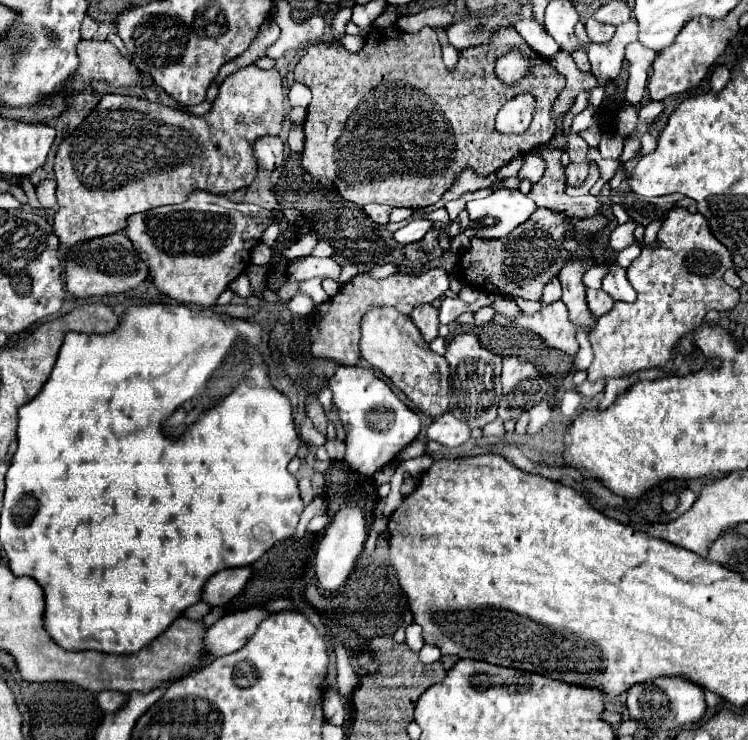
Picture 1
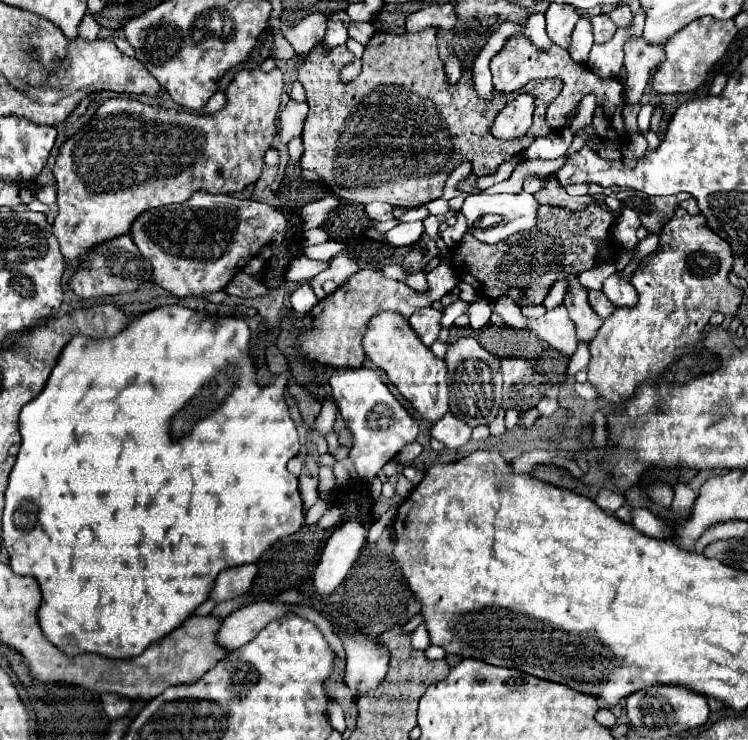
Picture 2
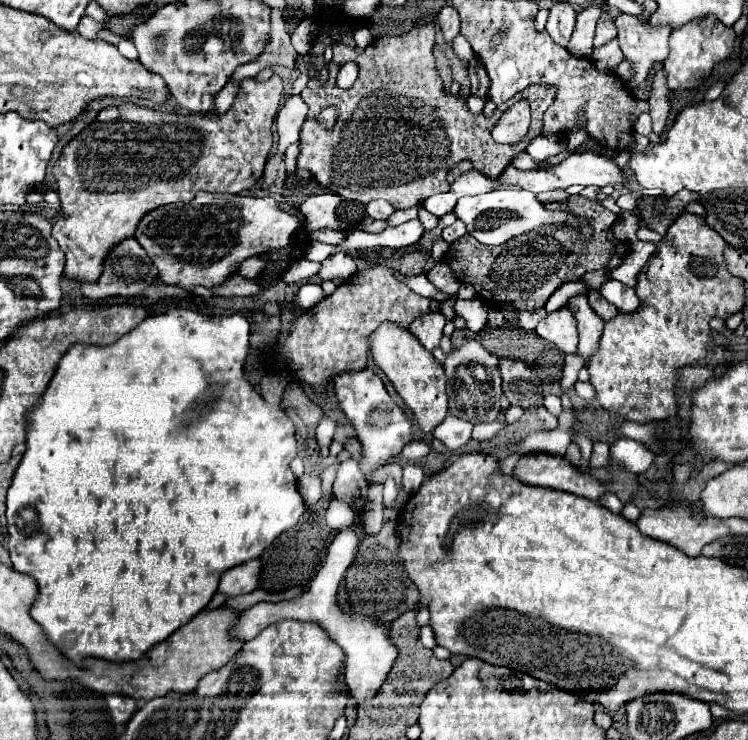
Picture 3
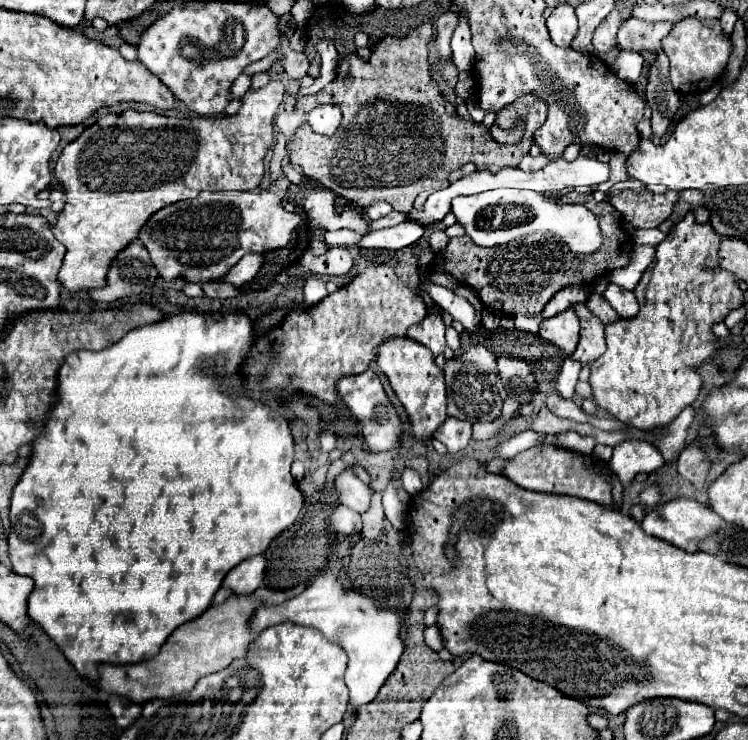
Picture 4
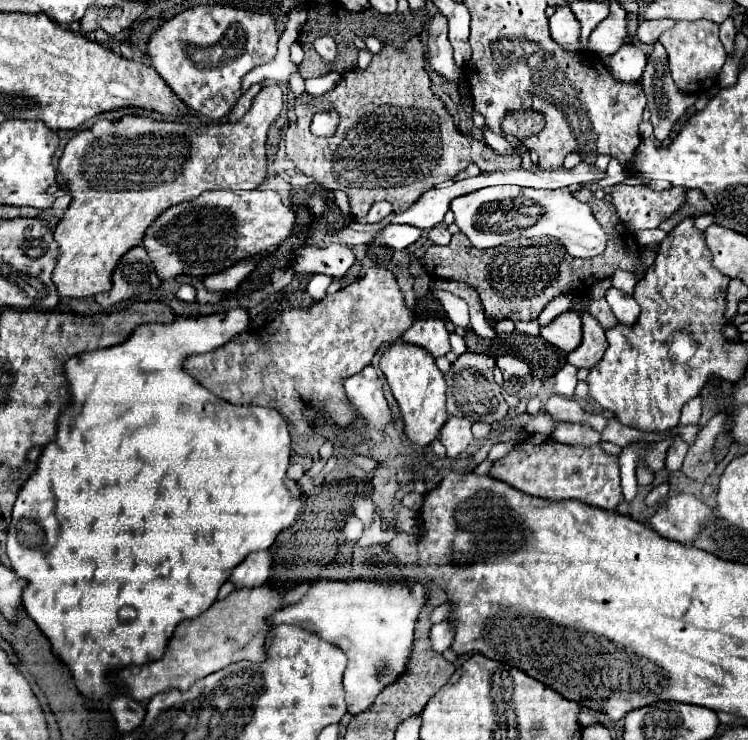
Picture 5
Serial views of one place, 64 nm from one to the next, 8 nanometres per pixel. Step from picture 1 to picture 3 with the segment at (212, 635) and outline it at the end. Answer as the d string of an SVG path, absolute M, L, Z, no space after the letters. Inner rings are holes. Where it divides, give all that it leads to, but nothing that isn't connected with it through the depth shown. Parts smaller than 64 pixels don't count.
M344 528L334 536L332 544L328 546L326 558L320 564L306 594L302 594L294 600L278 602L278 604L272 604L272 602L254 604L252 608L240 612L236 624L232 624L232 628L228 630L228 636L234 640L240 640L240 642L248 642L248 640L256 638L266 626L280 622L284 618L308 620L308 622L322 624L322 628L328 632L328 636L334 642L338 642L340 648L344 650L344 654L346 654L346 684L348 684L350 694L356 698L356 702L362 704L366 698L374 696L380 690L382 682L386 680L386 676L398 656L398 650L388 640L388 626L376 624L374 620L370 620L366 616L358 616L358 614L348 616L336 606L338 584L344 578L346 570L350 568L350 540L358 540L358 532L352 528Z

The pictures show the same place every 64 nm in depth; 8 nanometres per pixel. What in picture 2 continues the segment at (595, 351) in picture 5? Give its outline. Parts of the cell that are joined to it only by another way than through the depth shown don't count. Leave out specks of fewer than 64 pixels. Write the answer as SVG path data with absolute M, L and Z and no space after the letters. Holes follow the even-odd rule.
M566 276L566 282L568 282L568 292L564 296L564 306L568 308L570 320L576 324L578 340L590 342L592 336L598 332L602 318L596 316L596 312L592 312L586 288L580 284L578 276Z

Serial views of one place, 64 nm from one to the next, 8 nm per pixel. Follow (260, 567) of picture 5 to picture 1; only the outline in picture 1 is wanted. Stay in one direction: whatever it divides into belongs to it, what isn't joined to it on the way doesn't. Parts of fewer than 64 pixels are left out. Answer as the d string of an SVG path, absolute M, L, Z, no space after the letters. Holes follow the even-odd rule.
M228 568L208 578L202 590L202 602L214 606L224 606L236 594L242 592L250 578L250 568Z

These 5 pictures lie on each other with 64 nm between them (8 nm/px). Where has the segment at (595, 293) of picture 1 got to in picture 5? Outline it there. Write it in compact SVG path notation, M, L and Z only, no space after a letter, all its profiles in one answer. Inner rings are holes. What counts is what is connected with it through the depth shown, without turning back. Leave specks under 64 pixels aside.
M600 298L600 300L590 300L590 306L588 306L588 312L602 324L602 328L614 328L616 324L618 324L618 320L616 320L616 316L612 314L612 310L610 310L610 306L608 306L608 302L604 300L604 298Z

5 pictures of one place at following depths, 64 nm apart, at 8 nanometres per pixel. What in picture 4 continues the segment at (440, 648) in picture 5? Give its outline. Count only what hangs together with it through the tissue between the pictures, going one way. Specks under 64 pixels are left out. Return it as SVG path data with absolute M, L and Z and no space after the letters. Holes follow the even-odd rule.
M428 626L424 630L424 642L432 650L440 650L442 648L442 638L440 638L440 632L438 632L438 626Z

